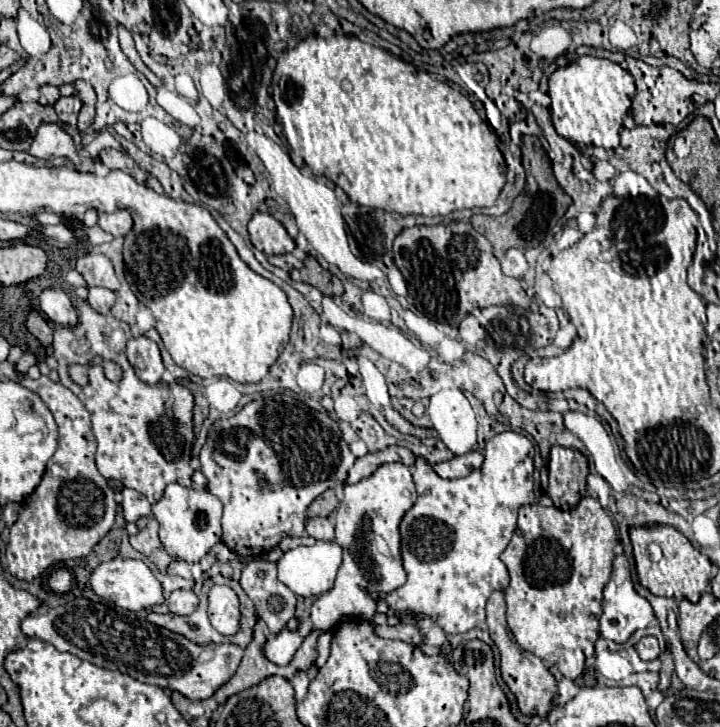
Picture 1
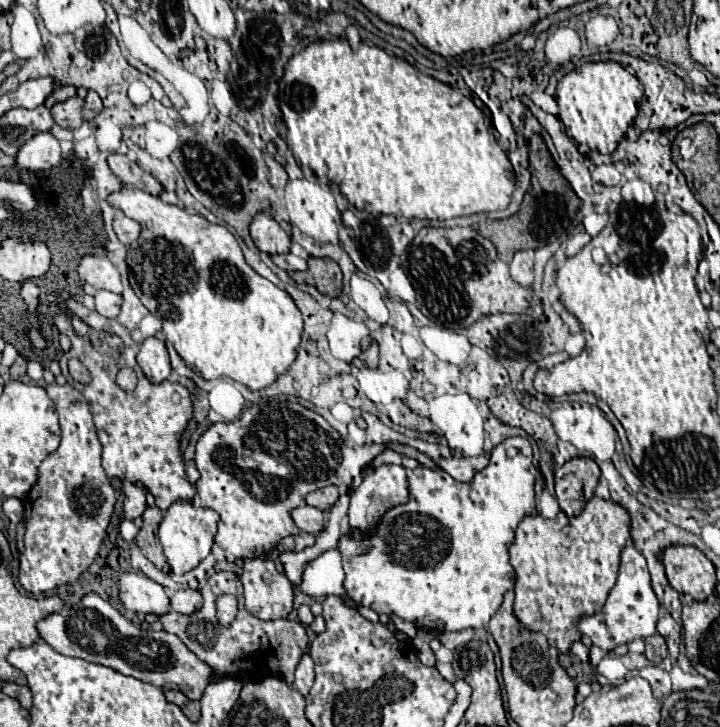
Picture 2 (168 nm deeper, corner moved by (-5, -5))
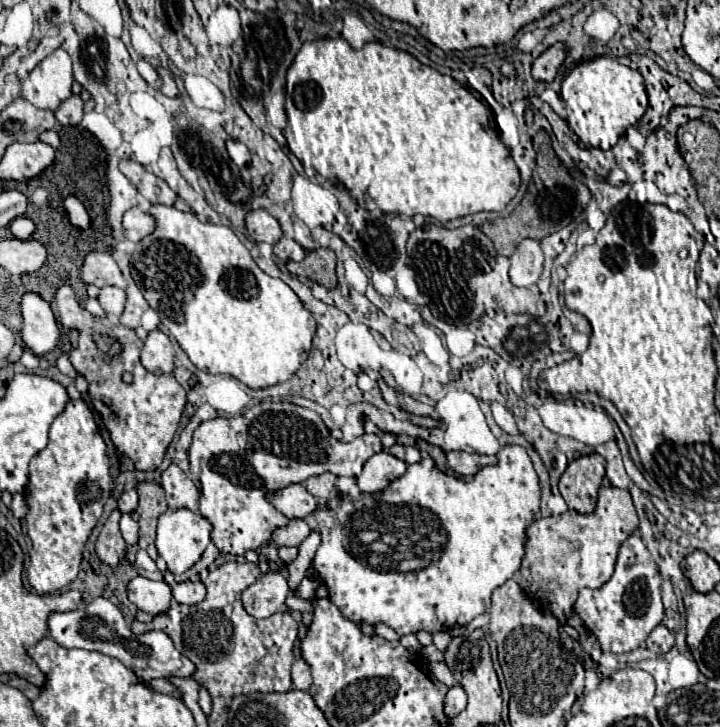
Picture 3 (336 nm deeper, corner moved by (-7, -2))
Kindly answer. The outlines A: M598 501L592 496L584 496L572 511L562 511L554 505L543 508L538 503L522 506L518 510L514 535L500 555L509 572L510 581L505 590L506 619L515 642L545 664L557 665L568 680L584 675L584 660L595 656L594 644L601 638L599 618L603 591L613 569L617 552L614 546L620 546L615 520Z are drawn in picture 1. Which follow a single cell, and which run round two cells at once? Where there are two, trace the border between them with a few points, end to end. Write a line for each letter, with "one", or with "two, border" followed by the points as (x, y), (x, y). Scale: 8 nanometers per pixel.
A: one

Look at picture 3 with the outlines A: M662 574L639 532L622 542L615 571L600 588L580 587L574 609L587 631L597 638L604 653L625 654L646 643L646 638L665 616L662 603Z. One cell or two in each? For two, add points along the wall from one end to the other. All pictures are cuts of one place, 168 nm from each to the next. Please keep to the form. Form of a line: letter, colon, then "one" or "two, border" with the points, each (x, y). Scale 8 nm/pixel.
A: one

